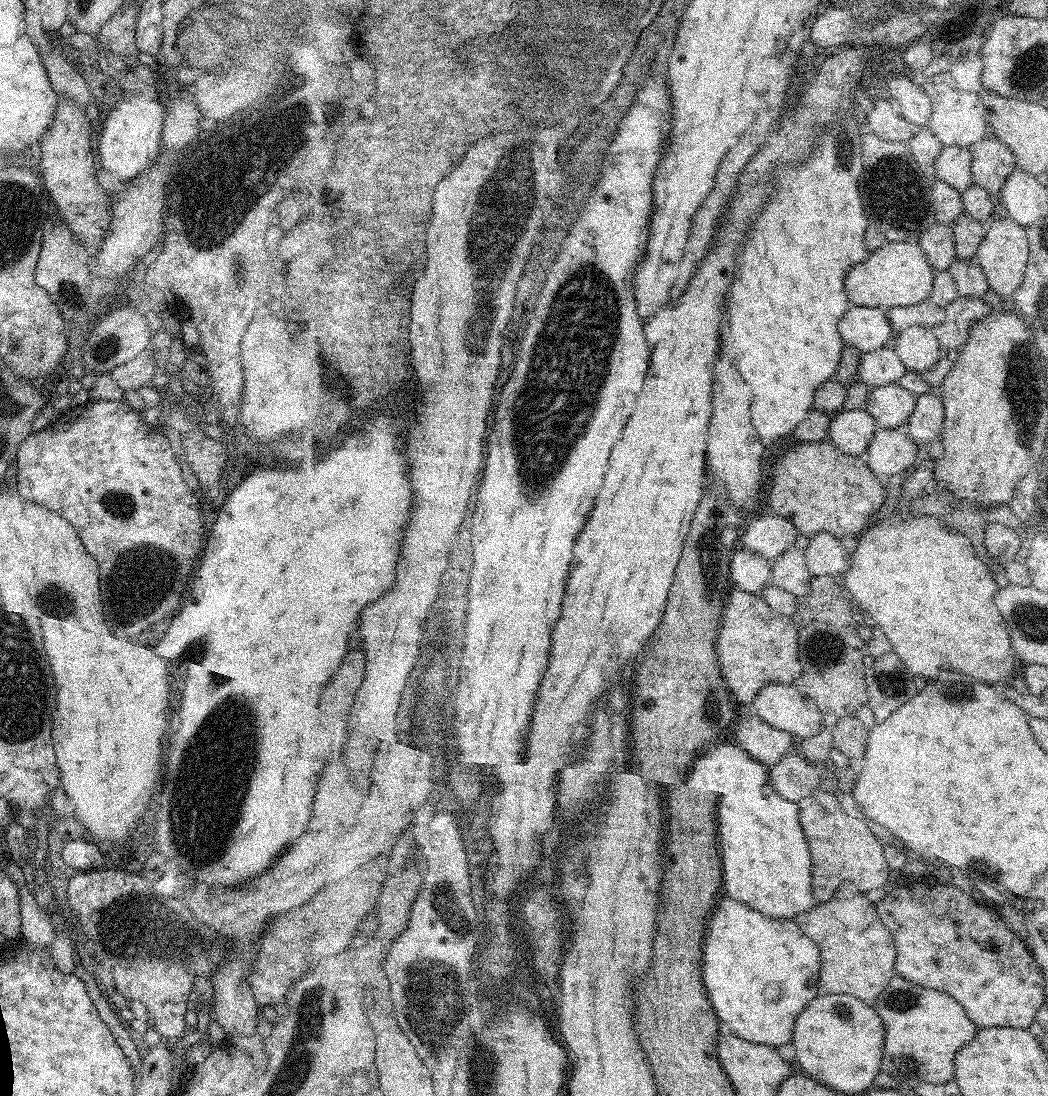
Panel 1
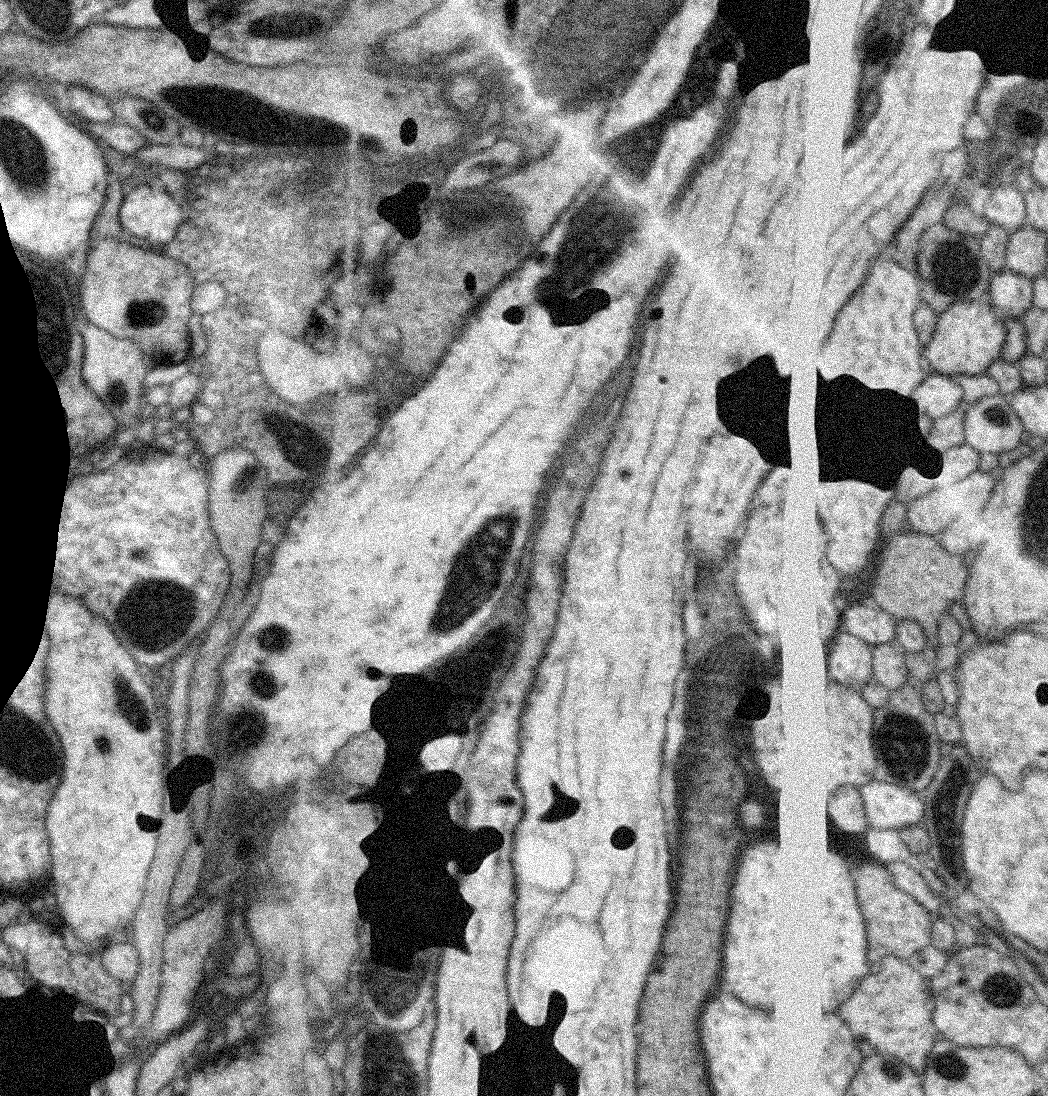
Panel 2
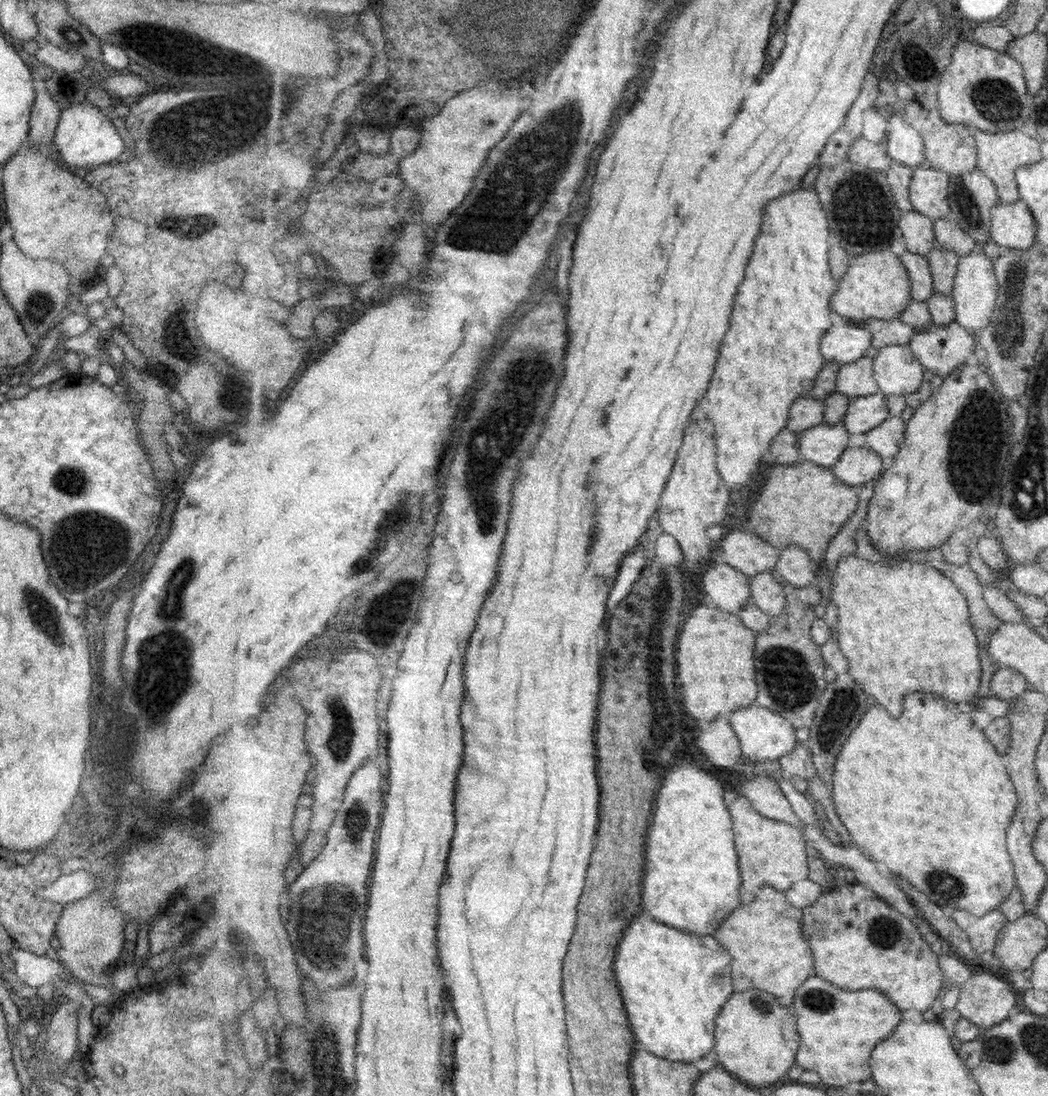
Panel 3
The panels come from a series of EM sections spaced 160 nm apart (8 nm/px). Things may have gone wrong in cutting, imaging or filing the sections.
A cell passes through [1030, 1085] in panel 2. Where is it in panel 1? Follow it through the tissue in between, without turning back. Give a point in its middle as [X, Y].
[927, 1027]

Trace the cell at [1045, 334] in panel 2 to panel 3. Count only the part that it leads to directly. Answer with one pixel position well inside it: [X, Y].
[946, 264]

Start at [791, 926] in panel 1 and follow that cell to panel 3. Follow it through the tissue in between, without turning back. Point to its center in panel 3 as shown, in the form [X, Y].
[674, 983]

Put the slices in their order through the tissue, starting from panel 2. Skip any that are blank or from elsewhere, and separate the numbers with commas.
2, 3, 1

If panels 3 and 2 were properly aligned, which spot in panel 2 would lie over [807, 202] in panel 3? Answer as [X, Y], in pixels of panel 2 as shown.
[895, 251]

